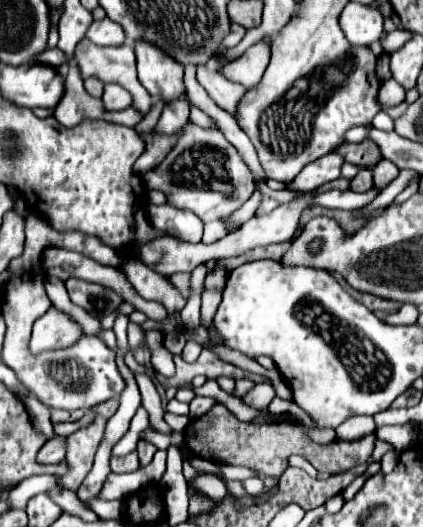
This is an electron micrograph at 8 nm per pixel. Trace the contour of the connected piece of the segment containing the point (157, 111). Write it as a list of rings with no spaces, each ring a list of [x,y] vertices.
[[[158,99],[153,103],[150,112],[143,118],[143,120],[135,127],[135,130],[139,135],[145,134],[152,130],[162,113],[164,103],[162,100]]]

